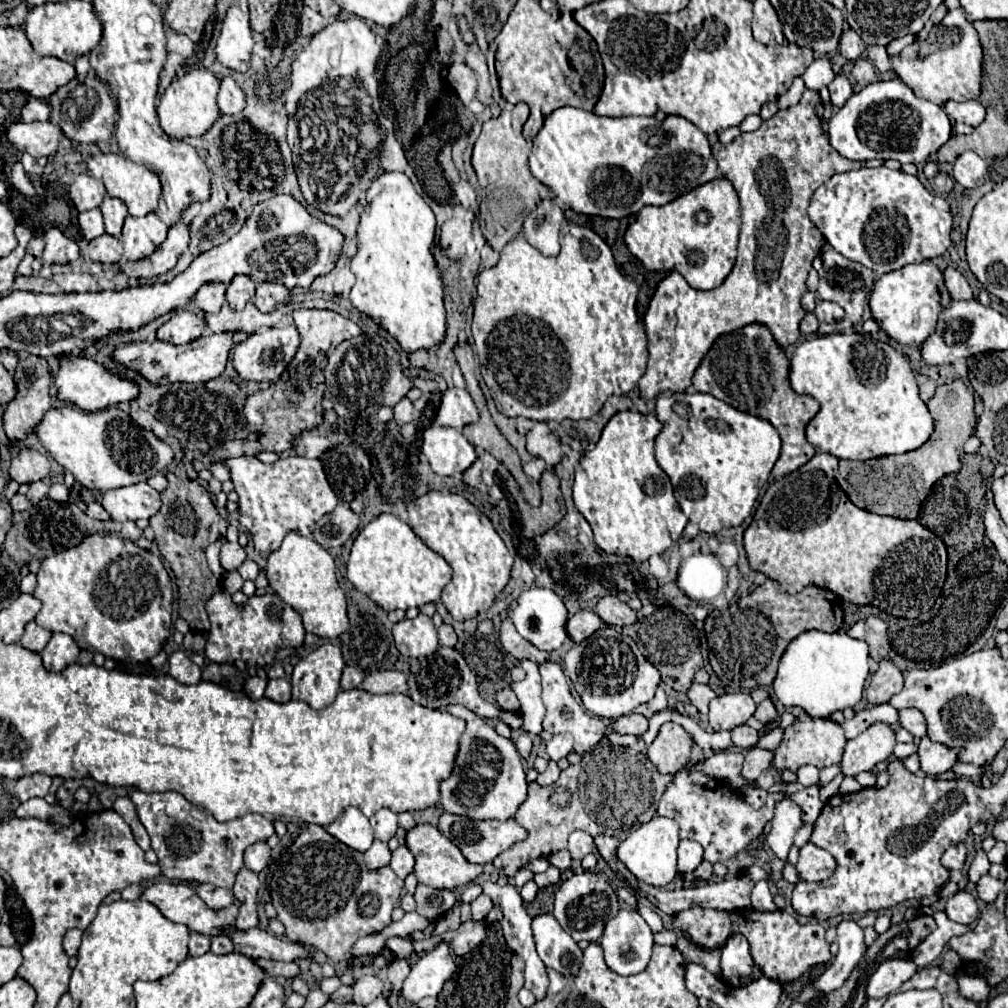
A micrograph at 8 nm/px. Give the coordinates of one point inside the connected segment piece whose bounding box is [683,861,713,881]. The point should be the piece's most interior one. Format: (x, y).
(705, 869)

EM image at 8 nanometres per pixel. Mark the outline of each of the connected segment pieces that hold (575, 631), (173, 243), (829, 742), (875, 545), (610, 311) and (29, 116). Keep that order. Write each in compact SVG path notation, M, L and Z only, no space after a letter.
M579 611L573 617L569 617L567 633L573 637L575 643L581 643L583 639L591 637L595 631L603 627L603 621L595 611Z
M179 221L177 225L173 225L169 229L167 239L157 247L157 251L153 255L139 259L139 261L121 263L119 269L127 277L133 277L133 279L159 277L159 275L163 275L175 267L177 259L187 249L187 245L189 245L189 227L183 221Z
M801 715L791 727L785 729L781 745L775 749L773 767L775 769L791 769L797 771L801 765L815 765L817 769L825 769L841 763L843 747L845 747L845 731L839 723L831 719L813 719L809 715Z
M817 453L801 469L769 485L743 539L751 569L765 573L787 593L799 593L807 585L817 585L833 591L845 601L855 605L875 605L895 617L911 619L929 611L947 577L945 543L919 521L881 517L855 507L835 481L835 469L837 457Z
M565 223L561 227L561 251L557 257L545 257L539 253L533 245L523 235L517 235L513 241L509 241L499 257L499 263L491 269L485 269L477 277L477 299L475 299L475 313L471 321L471 333L475 339L479 363L481 363L481 375L485 379L485 385L489 387L489 393L505 417L527 417L533 421L557 421L561 423L563 419L579 421L579 419L591 419L597 415L605 403L607 397L611 395L627 395L633 391L643 377L647 369L647 337L645 337L645 327L643 321L637 317L635 301L637 301L637 285L627 281L621 271L615 265L613 253L609 245L589 227L579 227L575 223Z
M29 97L29 101L25 103L21 111L21 119L23 121L49 121L49 113L51 113L51 107L45 99Z

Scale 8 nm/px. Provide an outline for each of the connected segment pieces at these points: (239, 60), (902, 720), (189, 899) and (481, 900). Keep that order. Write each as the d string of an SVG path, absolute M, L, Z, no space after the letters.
M231 5L227 9L227 15L223 19L221 35L217 39L217 59L221 65L235 69L235 71L247 71L249 69L249 57L253 49L253 37L249 27L249 13L241 11L241 7Z
M901 709L899 711L899 725L907 729L913 737L925 735L925 719L917 709Z
M157 881L153 883L151 887L147 887L141 895L141 899L145 901L151 901L169 921L173 923L183 923L187 925L191 931L197 931L197 933L203 933L203 935L209 935L209 937L217 937L221 935L227 927L233 927L235 925L235 917L237 917L237 905L231 905L231 907L225 907L225 909L209 909L199 897L197 893L185 885L185 883L171 883L171 881Z
M479 895L473 903L471 903L471 907L473 907L473 919L475 921L483 921L487 915L489 915L489 911L491 911L491 907L493 907L493 901L489 899L489 895Z

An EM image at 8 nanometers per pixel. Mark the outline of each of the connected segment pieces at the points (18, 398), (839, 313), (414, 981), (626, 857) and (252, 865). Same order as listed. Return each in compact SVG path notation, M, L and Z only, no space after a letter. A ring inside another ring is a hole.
M29 355L27 359L19 361L17 371L15 371L13 377L15 377L15 385L17 385L17 395L5 407L5 413L3 413L3 429L5 429L5 435L7 435L11 445L15 445L17 441L27 439L35 431L35 427L41 423L43 415L51 409L51 397L49 397L51 375L49 375L45 359Z
M817 301L817 307L813 313L821 323L835 323L843 317L843 309L831 301Z
M439 943L425 953L413 967L403 985L403 997L411 1003L419 1003L423 997L439 995L443 983L455 973L455 961L449 955L449 945Z
M653 817L649 823L633 831L617 849L619 861L643 883L665 887L677 877L677 845L679 845L679 827L669 817Z
M255 843L253 847L247 847L245 851L245 867L259 873L267 867L267 861L271 857L271 849L267 843Z

